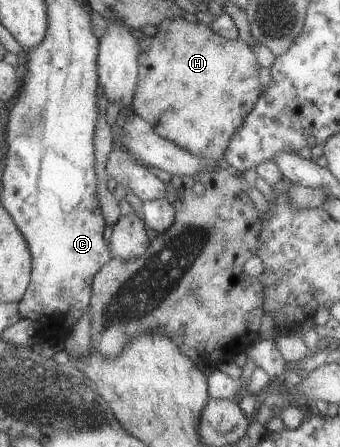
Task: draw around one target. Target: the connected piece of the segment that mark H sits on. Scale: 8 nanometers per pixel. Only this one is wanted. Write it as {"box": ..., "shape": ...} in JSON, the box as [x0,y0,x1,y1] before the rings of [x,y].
{"box":[132,17,260,161],"shape":[[[183,17],[163,19],[155,34],[138,41],[138,77],[132,98],[132,111],[147,121],[164,139],[198,157],[218,161],[227,143],[260,95],[258,70],[253,51],[241,38],[224,39],[209,25],[190,23]]]}

